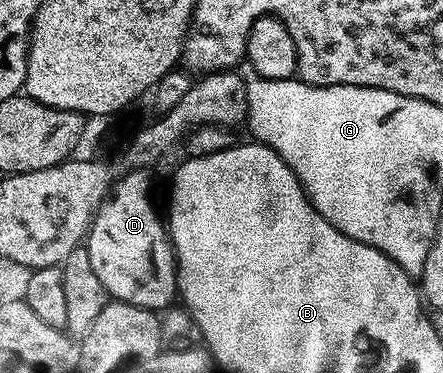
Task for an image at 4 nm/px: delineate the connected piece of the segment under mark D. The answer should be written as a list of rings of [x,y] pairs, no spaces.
[[[133,169],[120,178],[110,196],[101,205],[92,221],[86,244],[90,251],[90,264],[102,279],[109,298],[125,301],[143,309],[163,311],[173,304],[178,297],[176,284],[176,251],[172,247],[172,238],[168,236],[165,218],[156,210],[156,189],[152,186],[151,172],[148,169]]]

